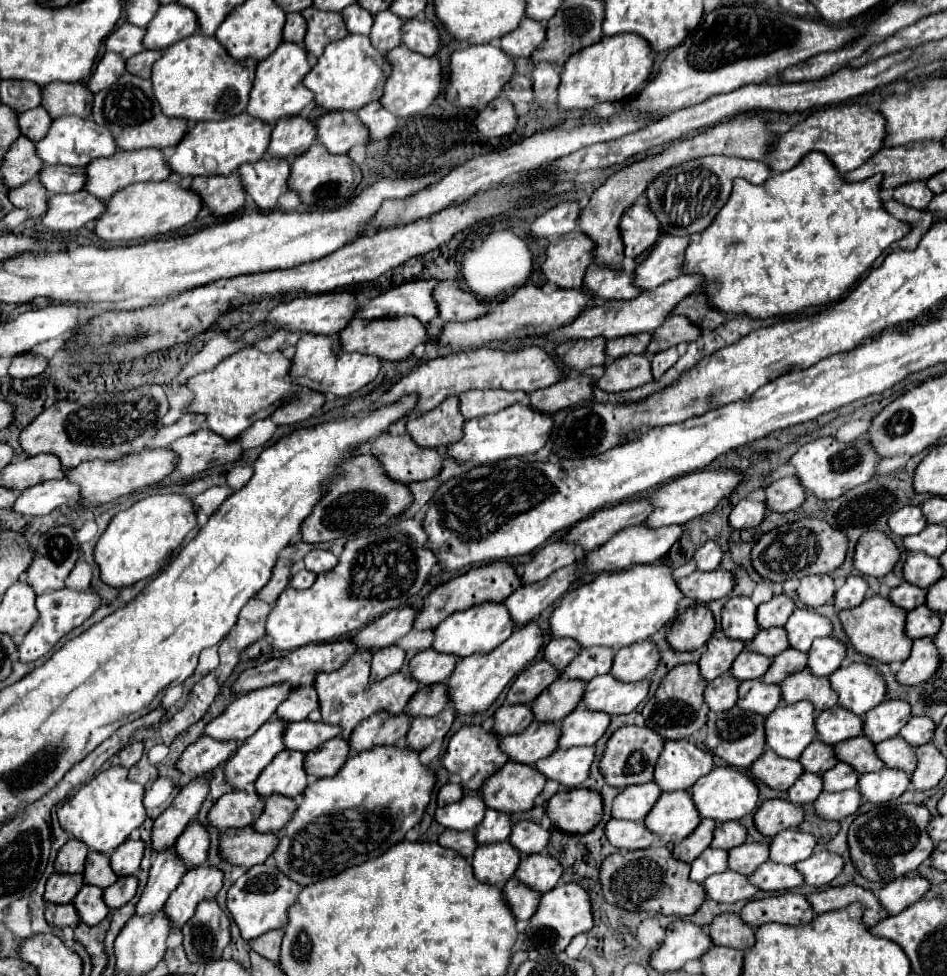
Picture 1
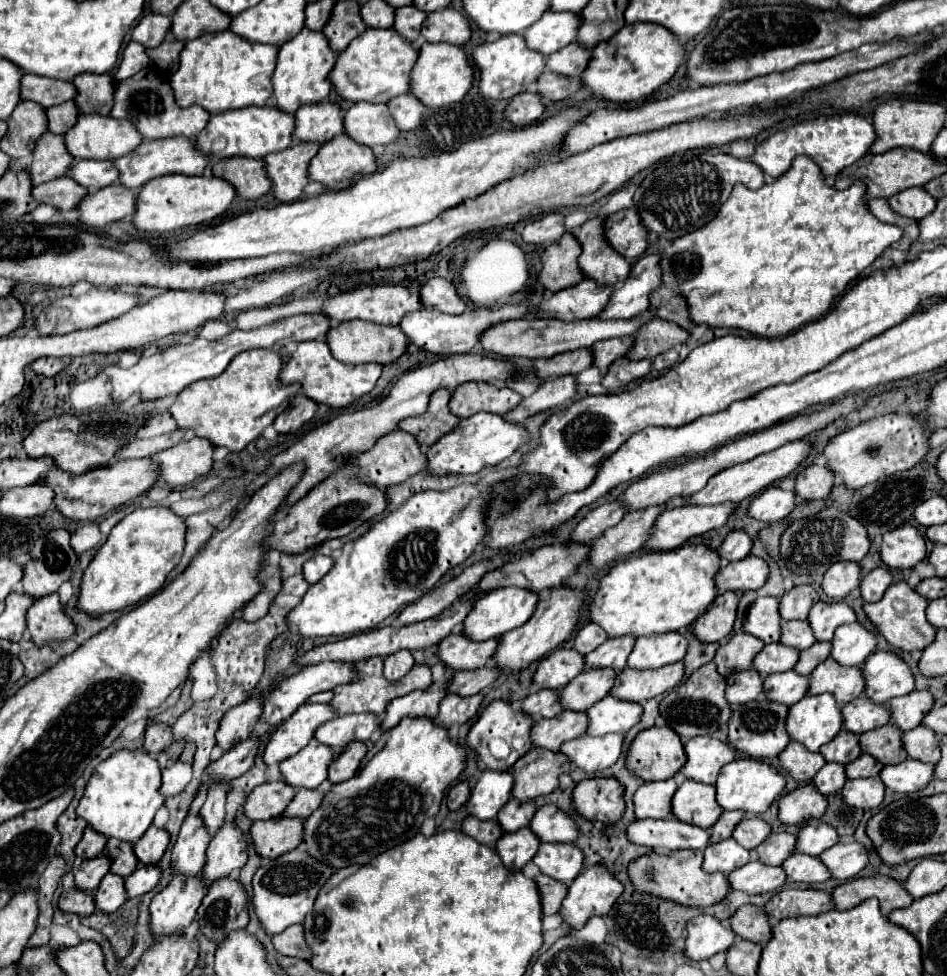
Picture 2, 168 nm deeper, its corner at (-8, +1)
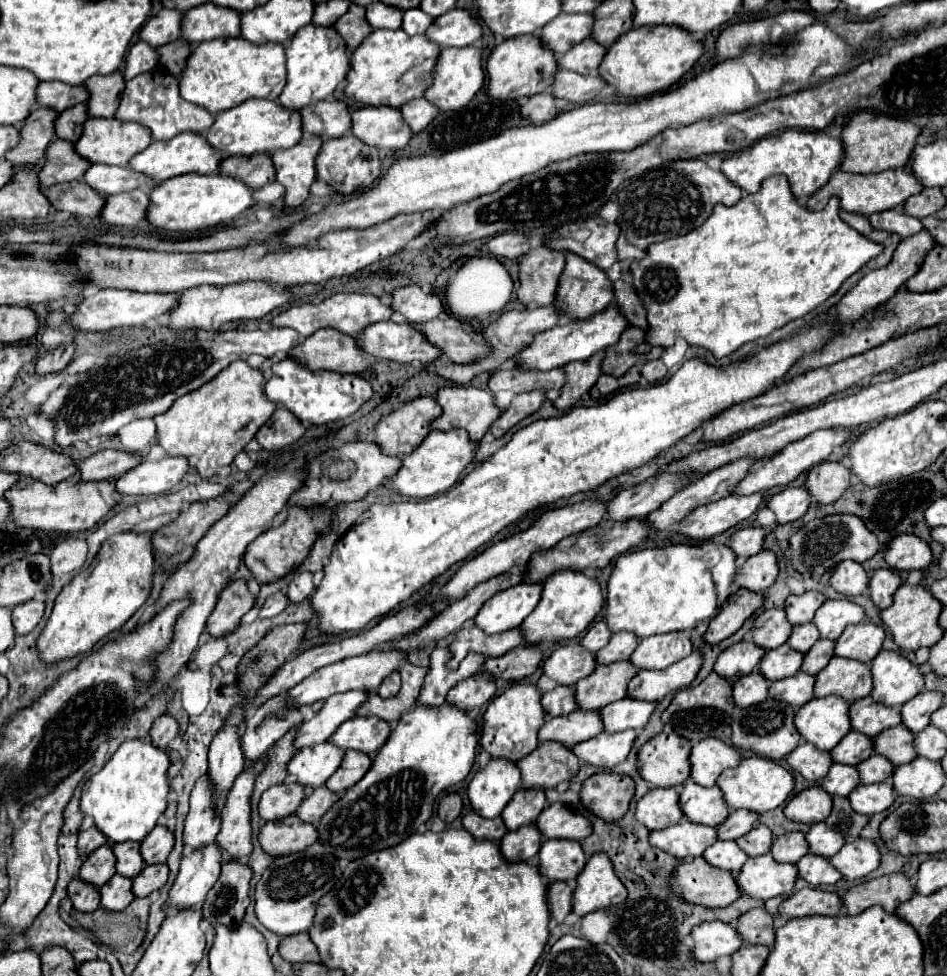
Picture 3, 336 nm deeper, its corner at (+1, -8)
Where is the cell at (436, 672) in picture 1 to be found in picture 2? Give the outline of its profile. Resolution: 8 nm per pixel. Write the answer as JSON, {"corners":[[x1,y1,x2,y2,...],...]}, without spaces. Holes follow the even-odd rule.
{"corners":[[463,632,447,636,439,644,439,658,445,662,445,666,453,670,463,670,463,668,483,668,491,664,491,656,495,654,499,646,499,638,483,640,483,642,473,642]]}

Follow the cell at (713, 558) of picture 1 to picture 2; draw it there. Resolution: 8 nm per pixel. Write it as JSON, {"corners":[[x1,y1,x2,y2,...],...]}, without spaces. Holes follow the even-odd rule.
{"corners":[[733,530,725,536,725,542,721,544,719,554,727,562,733,562,733,560,741,560,743,556,749,556,751,548,753,548,753,538,743,530]]}

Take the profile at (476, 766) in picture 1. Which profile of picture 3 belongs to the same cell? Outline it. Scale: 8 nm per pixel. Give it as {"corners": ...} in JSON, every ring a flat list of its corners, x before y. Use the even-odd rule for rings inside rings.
{"corners":[[516,683,488,703,488,709,482,717,484,725,480,735,480,749,488,751,494,759,504,757,508,761,520,761,538,747,536,735,538,729,544,725,544,717,546,713,540,705,540,693,536,691,536,687]]}

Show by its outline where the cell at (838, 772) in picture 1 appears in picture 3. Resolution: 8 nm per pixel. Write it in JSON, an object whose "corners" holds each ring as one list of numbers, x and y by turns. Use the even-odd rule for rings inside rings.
{"corners":[[872,755,870,759,862,761,856,769,858,769,860,783,880,783,892,775,894,765,882,755]]}

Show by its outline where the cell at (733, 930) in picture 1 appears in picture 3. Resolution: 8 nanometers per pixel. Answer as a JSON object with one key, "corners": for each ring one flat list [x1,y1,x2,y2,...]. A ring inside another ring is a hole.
{"corners":[[752,909,750,913,744,913,738,919,736,925,738,935,742,941,750,945,774,945,774,925,772,925,772,915,766,913,764,909]]}

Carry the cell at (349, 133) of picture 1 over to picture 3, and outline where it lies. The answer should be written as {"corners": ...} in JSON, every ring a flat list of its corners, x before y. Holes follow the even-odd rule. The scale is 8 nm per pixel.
{"corners":[[362,107,352,113,352,135,376,149,402,149,412,131,398,109]]}

